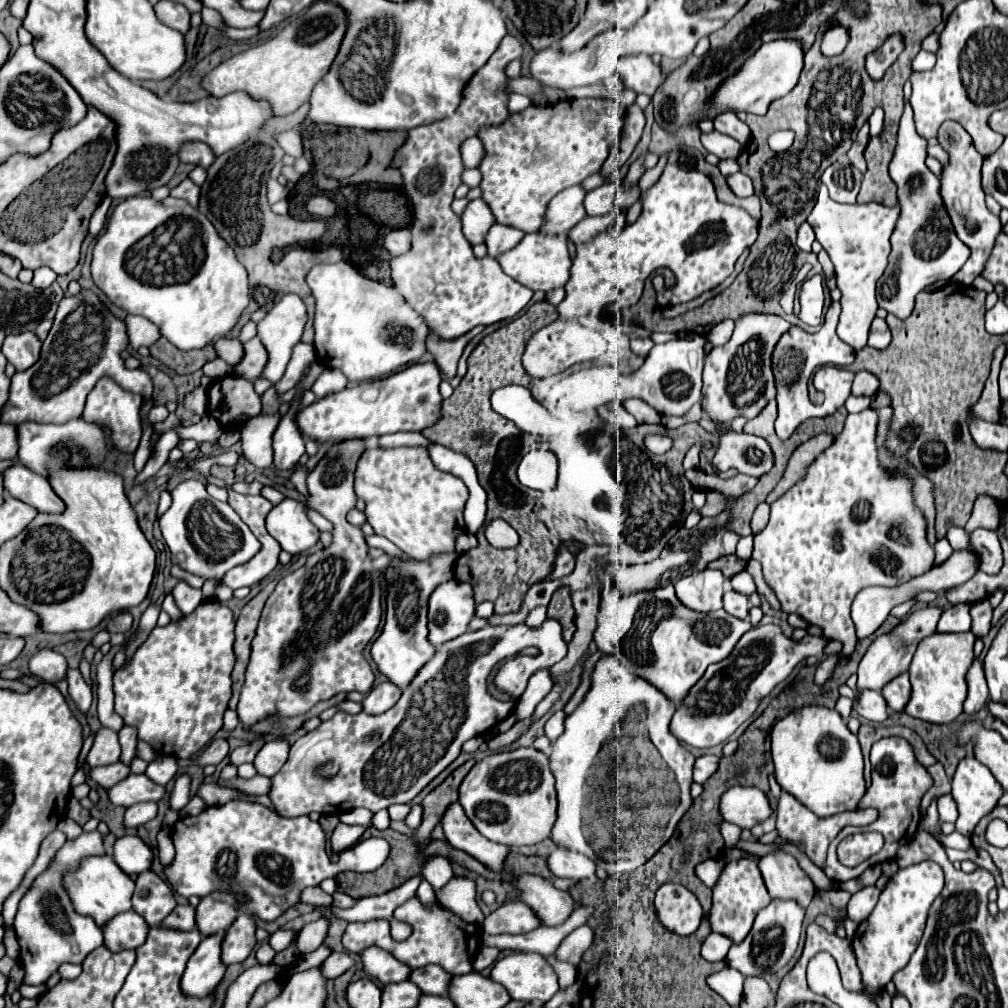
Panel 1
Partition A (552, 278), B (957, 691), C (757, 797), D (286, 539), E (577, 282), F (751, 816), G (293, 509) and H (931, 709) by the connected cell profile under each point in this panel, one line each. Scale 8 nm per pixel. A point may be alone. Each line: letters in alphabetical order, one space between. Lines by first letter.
A
B H
C F
D G
E

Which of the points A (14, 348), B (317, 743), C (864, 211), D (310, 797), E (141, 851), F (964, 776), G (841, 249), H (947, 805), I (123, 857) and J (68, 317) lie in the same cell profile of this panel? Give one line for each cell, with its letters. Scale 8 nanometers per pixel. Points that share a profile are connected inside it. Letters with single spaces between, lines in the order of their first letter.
A
B D
C G
E I
F
H
J

